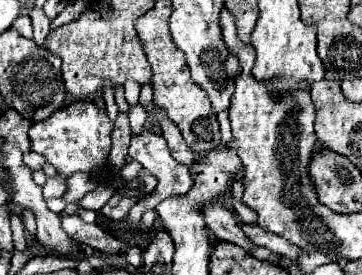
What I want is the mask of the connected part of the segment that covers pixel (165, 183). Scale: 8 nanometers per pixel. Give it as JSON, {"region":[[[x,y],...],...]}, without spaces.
{"region":[[[143,128],[143,132],[139,134],[131,134],[131,146],[129,146],[129,156],[127,160],[137,160],[141,162],[151,174],[155,174],[155,178],[159,180],[157,188],[155,188],[155,194],[147,196],[145,200],[139,200],[139,204],[135,204],[135,208],[131,208],[131,212],[127,214],[127,220],[123,220],[123,230],[127,232],[133,232],[143,216],[145,210],[153,210],[161,200],[169,198],[169,196],[183,196],[189,192],[189,188],[193,186],[193,178],[189,174],[189,168],[185,164],[179,164],[171,154],[169,154],[169,148],[167,148],[167,142],[161,134],[155,134],[147,128]]]}

